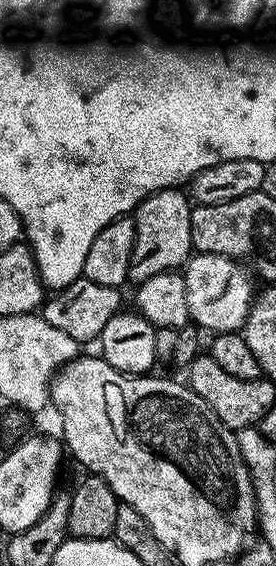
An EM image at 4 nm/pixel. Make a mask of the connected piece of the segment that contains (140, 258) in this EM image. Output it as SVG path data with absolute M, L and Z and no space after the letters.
M169 186L166 190L154 193L141 200L134 219L136 222L136 241L132 247L132 261L128 267L128 280L133 285L145 284L159 272L179 269L189 259L193 251L191 242L191 212L193 205L189 197L180 193L181 189Z

